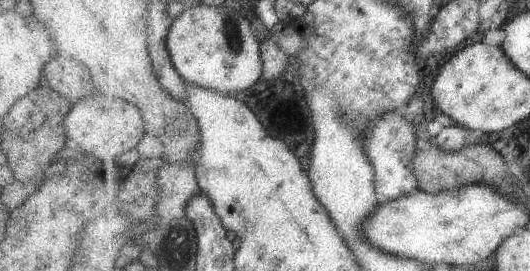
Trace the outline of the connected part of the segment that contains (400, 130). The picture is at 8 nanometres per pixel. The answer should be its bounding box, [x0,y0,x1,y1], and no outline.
[364,111,421,201]

